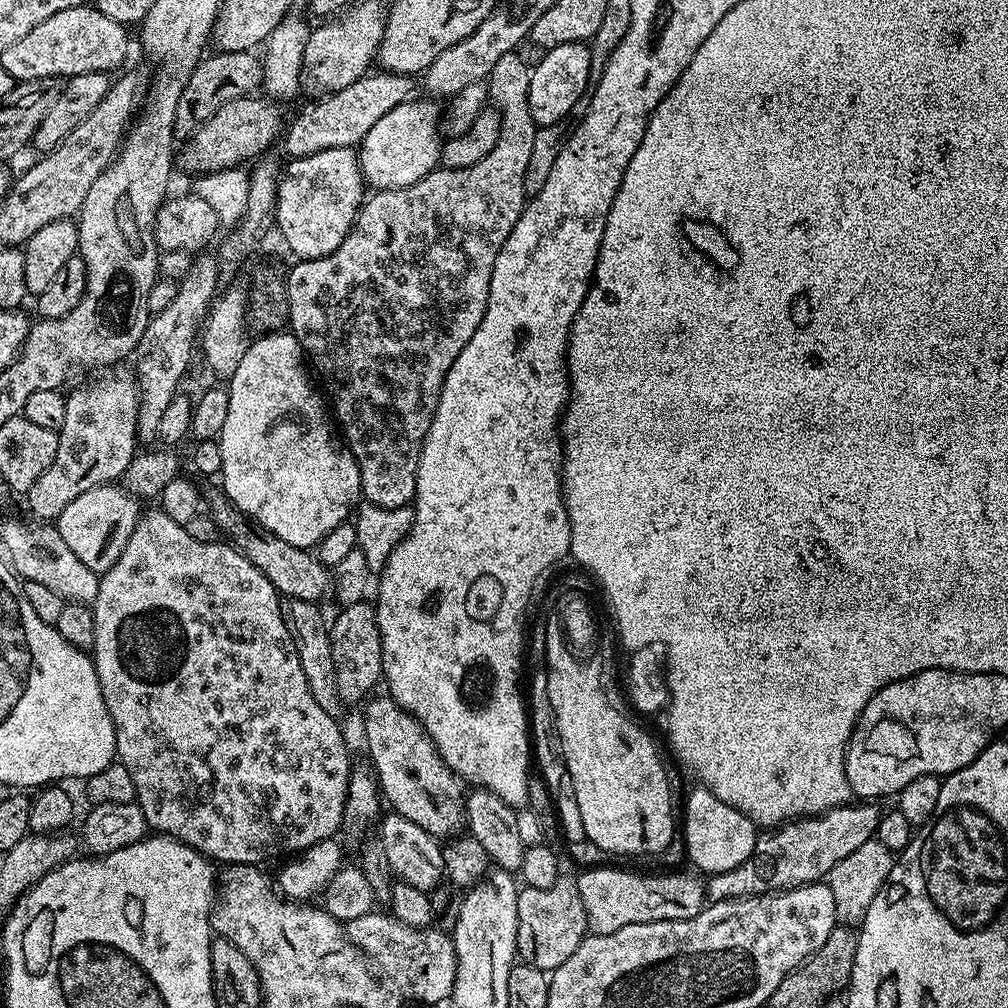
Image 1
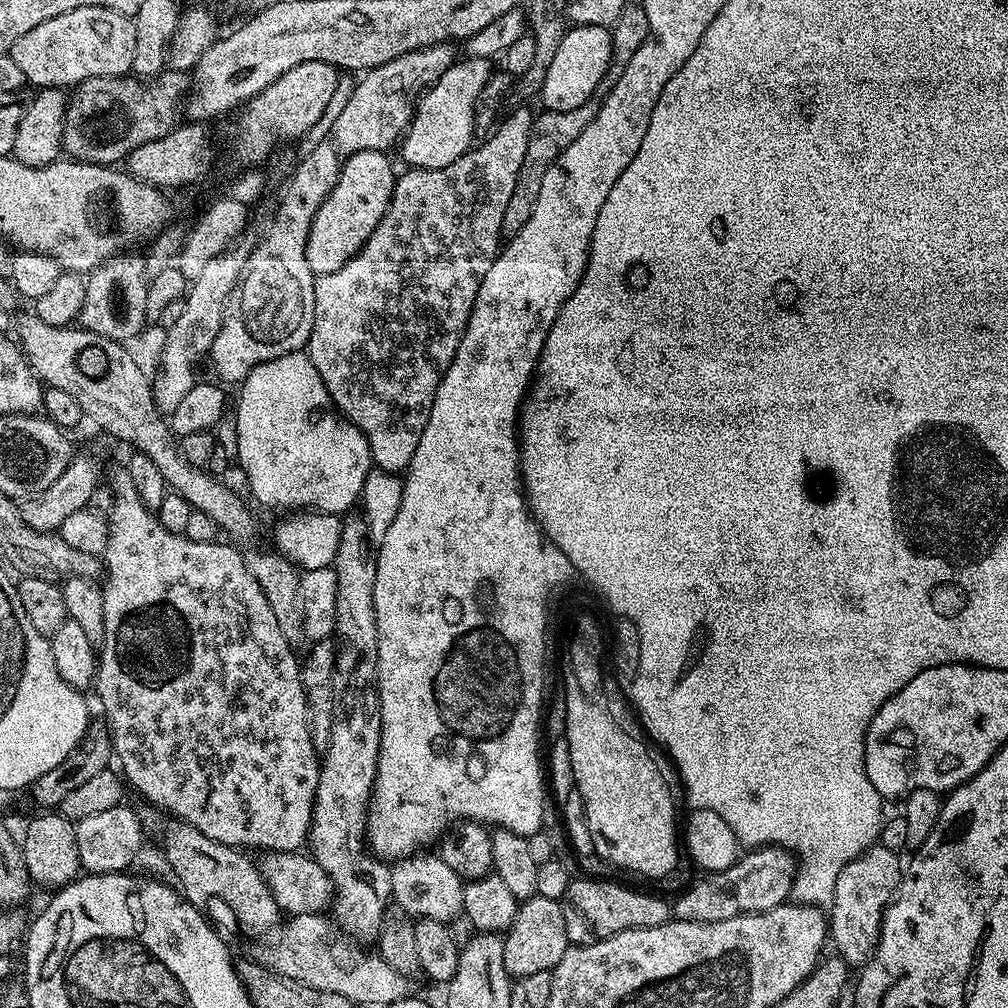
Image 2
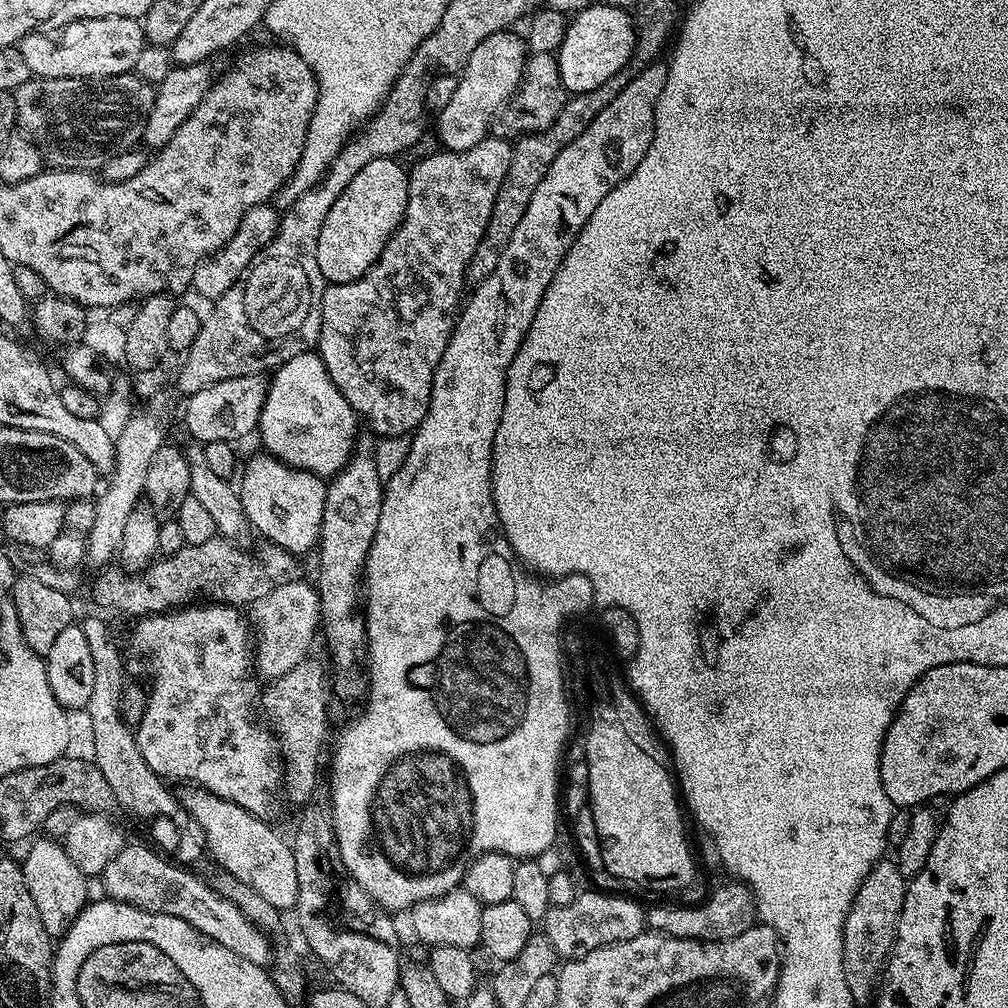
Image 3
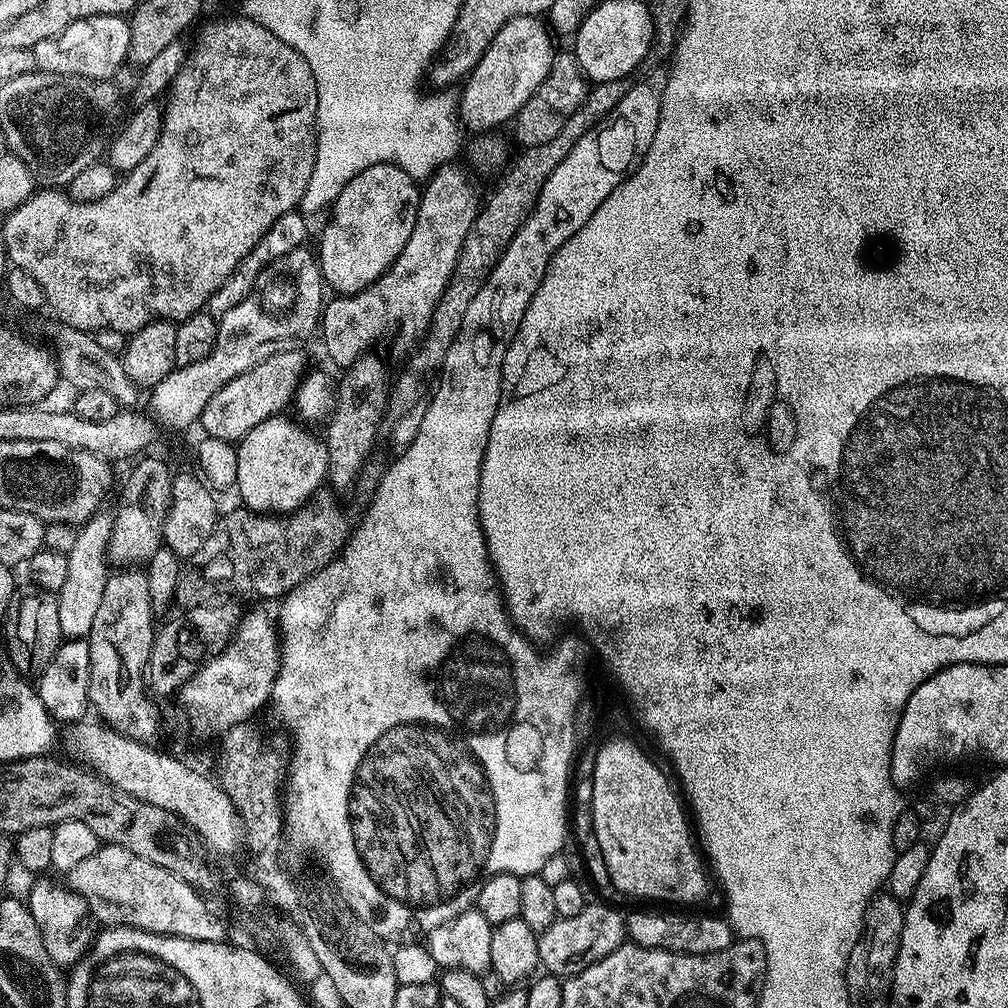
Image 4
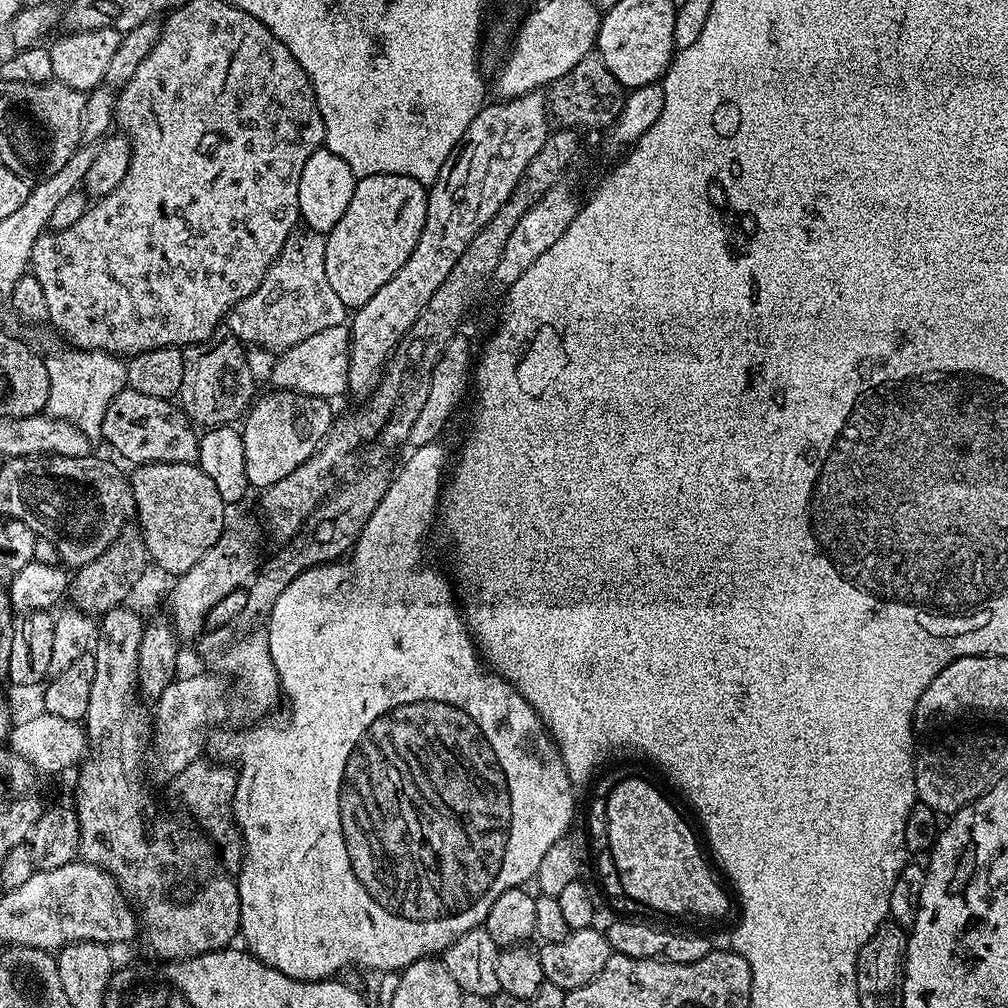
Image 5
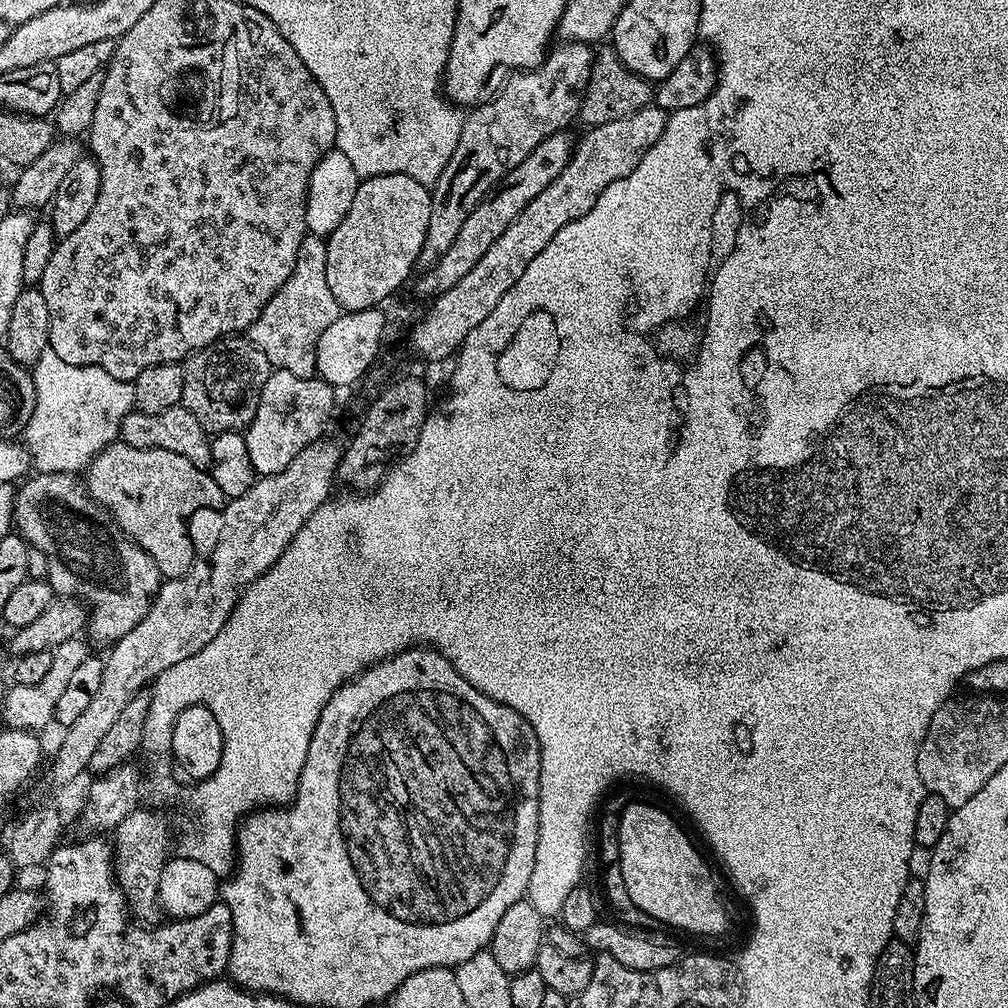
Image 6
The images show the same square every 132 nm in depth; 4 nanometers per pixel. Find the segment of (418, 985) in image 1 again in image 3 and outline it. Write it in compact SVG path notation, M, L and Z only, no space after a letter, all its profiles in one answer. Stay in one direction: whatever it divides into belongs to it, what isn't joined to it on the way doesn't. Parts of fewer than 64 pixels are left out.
M125 843L124 849L102 874L103 895L110 900L121 900L123 904L133 904L135 908L147 912L182 918L206 938L216 940L226 946L226 950L234 950L238 958L246 958L261 966L267 965L273 959L274 944L264 937L267 936L265 929L254 926L254 922L250 922L250 918L246 918L238 906L220 897L199 875L195 876L192 870L169 860L144 844Z

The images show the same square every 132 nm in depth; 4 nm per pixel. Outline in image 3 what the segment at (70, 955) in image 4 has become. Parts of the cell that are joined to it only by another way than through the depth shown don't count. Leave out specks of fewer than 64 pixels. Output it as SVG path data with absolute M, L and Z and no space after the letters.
M51 838L39 839L33 839L27 845L28 853L22 856L24 877L26 886L30 886L30 894L34 897L34 906L38 906L42 926L46 926L46 934L59 938L67 932L78 918L78 914L90 903L90 895L88 896L90 880L82 874L82 870L78 870L78 866L74 866L74 861L70 859L70 854L66 854L61 841Z

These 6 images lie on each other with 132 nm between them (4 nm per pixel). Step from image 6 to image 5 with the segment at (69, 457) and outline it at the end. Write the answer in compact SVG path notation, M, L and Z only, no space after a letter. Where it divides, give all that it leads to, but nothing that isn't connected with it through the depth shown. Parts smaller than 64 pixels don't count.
M67 351L45 359L50 378L45 411L58 420L69 421L89 438L99 437L107 406L128 385L127 363L104 351Z

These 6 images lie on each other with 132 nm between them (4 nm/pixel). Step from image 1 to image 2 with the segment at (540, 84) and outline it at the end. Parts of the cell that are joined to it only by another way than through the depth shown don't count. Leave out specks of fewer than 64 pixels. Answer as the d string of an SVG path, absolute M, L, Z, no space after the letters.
M577 24L569 27L562 42L559 43L555 57L551 60L547 71L545 86L538 97L539 103L547 111L574 110L582 106L594 94L598 82L602 82L602 74L612 64L612 33L605 26L582 26Z

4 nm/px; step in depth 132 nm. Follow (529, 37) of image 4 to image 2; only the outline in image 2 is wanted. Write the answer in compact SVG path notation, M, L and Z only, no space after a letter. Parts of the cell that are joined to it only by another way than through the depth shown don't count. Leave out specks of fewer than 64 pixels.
M472 56L469 60L457 59L419 97L412 113L412 123L399 141L400 156L408 168L445 168L467 154L474 144L474 110L482 86L488 84L494 68L488 60Z

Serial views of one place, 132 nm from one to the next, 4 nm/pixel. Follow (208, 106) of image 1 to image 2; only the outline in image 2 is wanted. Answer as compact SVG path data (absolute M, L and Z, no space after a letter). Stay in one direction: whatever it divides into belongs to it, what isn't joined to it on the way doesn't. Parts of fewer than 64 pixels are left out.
M165 70L158 76L151 77L148 88L140 88L141 81L126 76L103 76L90 78L86 82L75 85L68 102L68 113L64 115L63 151L71 159L85 164L102 164L116 166L138 146L150 142L154 138L162 138L177 127L176 112L181 111L182 101L190 92L190 76L187 71Z

